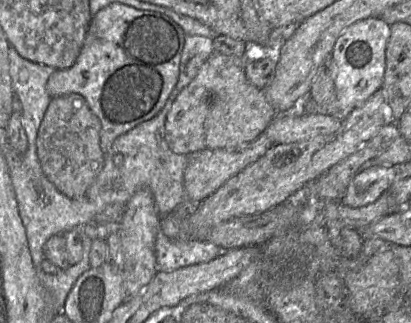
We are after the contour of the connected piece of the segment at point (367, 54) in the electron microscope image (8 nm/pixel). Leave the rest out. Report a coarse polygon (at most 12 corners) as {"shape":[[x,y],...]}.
{"shape":[[353,23],[331,57],[338,102],[353,110],[382,88],[391,25]]}

